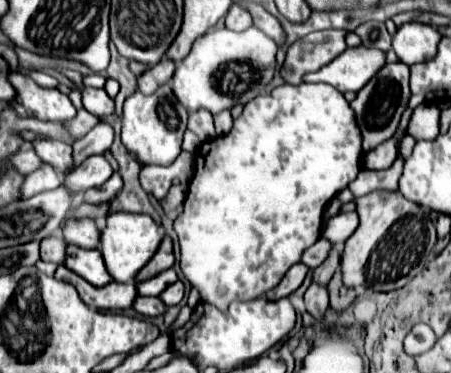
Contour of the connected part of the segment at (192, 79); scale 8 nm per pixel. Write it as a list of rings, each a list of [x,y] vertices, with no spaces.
[[[215,28],[197,38],[191,52],[177,66],[171,80],[173,94],[189,112],[207,108],[211,114],[217,114],[235,104],[247,104],[263,94],[271,82],[275,74],[275,52],[275,40],[265,36],[259,28],[247,28],[245,32]]]

